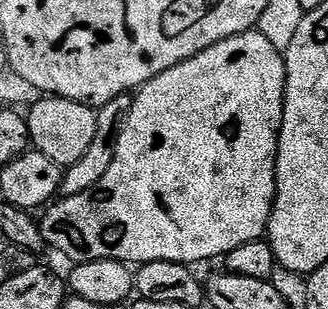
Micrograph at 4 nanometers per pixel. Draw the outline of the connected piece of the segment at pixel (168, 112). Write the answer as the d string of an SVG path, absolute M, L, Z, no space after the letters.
M256 31L241 33L224 39L200 51L200 55L156 75L156 79L143 85L133 94L133 98L132 107L128 111L126 120L121 124L122 130L114 148L112 167L108 167L104 179L100 179L96 187L80 195L62 197L45 206L41 214L43 217L40 217L40 228L47 246L51 250L54 248L56 252L63 253L70 263L112 259L125 261L134 267L147 265L153 261L171 261L194 267L197 266L197 261L214 261L217 257L218 260L224 259L229 253L236 251L236 247L244 247L253 241L263 240L270 227L270 216L276 195L278 140L286 102L286 58L283 50L272 47L272 43L268 43L268 39L264 39L264 35Z

